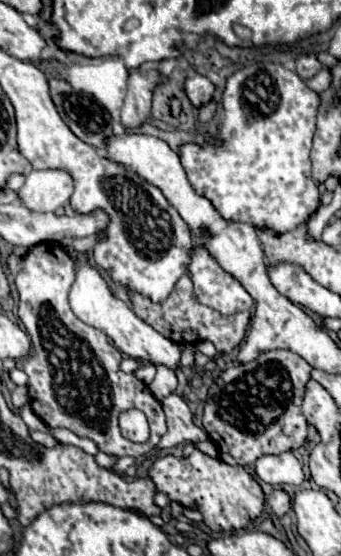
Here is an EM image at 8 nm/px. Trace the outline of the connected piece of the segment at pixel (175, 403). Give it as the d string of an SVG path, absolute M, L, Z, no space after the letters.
M169 395L161 401L163 411L166 416L167 423L167 435L157 443L157 449L165 449L165 447L175 447L183 441L193 441L193 443L199 443L199 441L205 441L209 439L207 433L193 425L193 417L191 417L191 411L187 407L187 403L183 401L183 397L179 395Z

